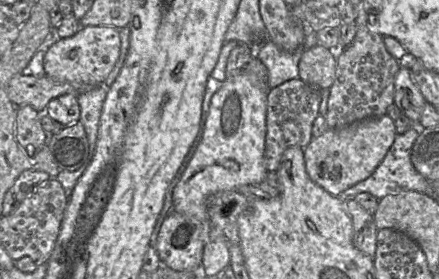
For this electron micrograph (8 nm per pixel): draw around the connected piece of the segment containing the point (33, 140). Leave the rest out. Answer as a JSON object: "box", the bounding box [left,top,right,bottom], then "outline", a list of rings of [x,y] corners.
{"box":[16,105,49,155],"outline":[[[30,105],[17,107],[16,140],[28,155],[34,155],[49,144],[47,133],[40,121],[40,112]]]}

